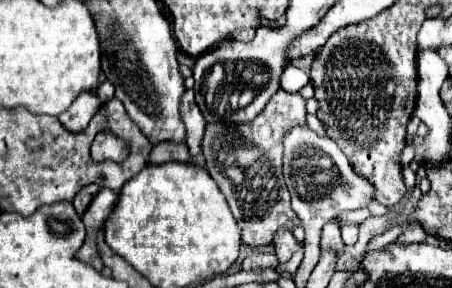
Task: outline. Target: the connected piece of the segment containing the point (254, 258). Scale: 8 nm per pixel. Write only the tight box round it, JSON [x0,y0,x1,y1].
[241,251,279,271]

